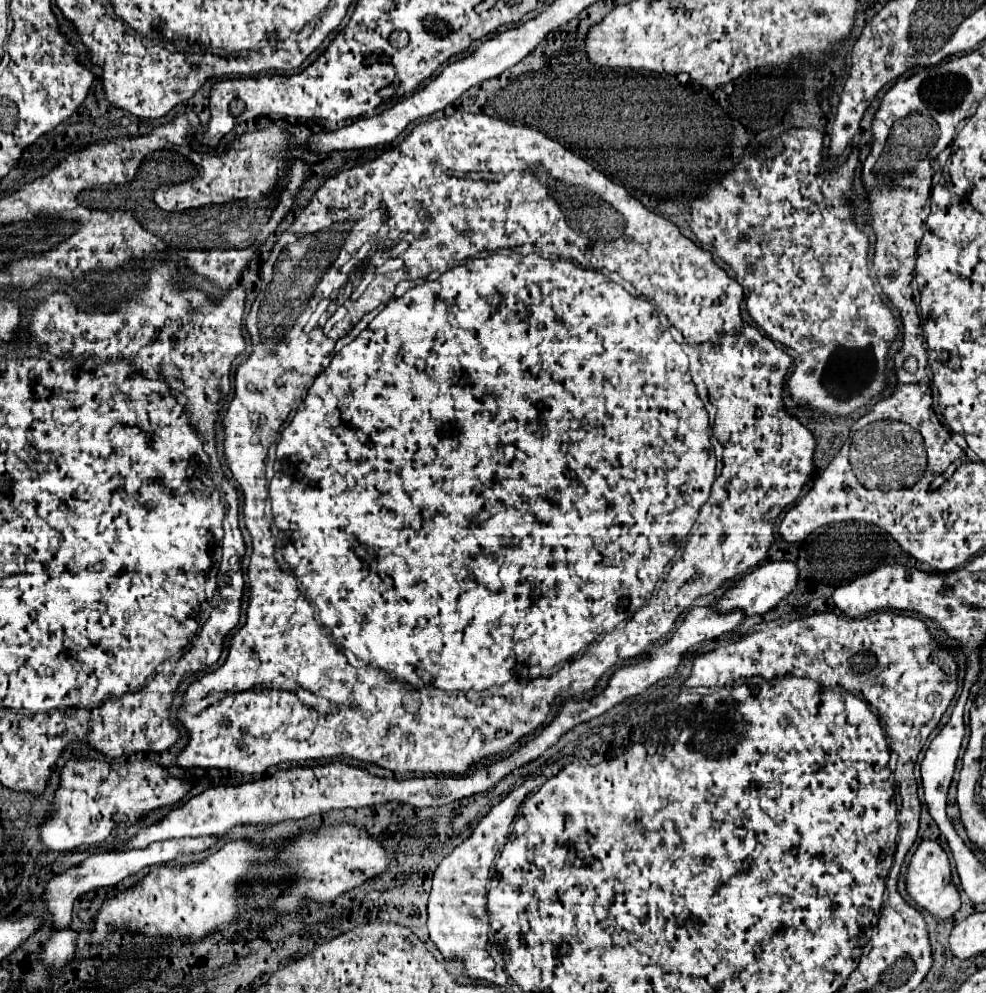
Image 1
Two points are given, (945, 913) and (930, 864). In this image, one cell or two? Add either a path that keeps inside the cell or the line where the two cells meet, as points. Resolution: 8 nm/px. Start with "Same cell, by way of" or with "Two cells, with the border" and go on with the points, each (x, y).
Same cell, by way of (930, 890)

